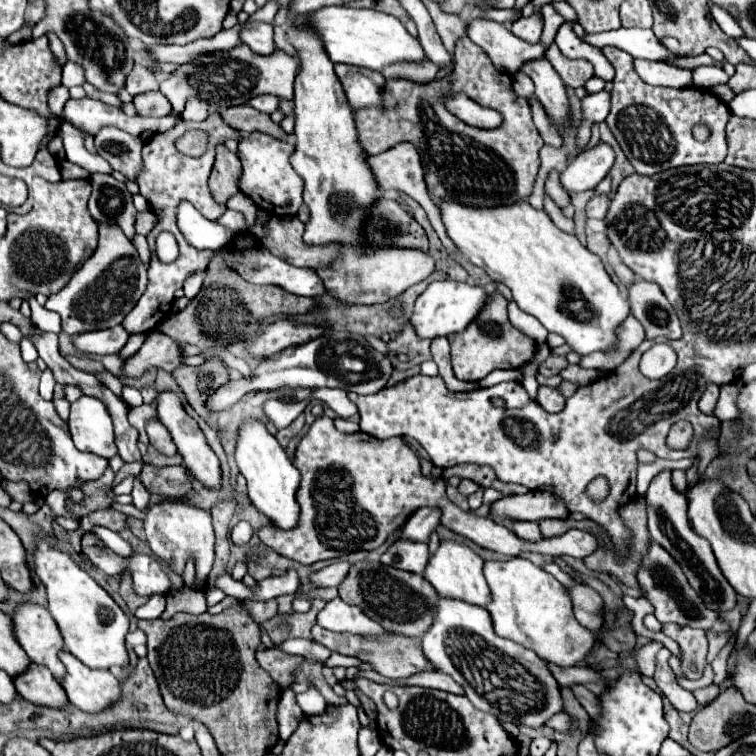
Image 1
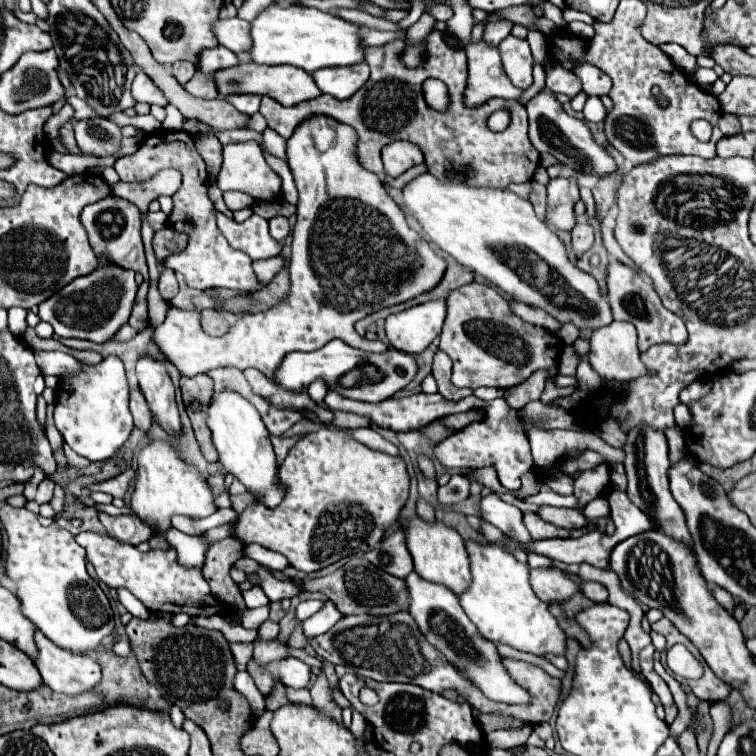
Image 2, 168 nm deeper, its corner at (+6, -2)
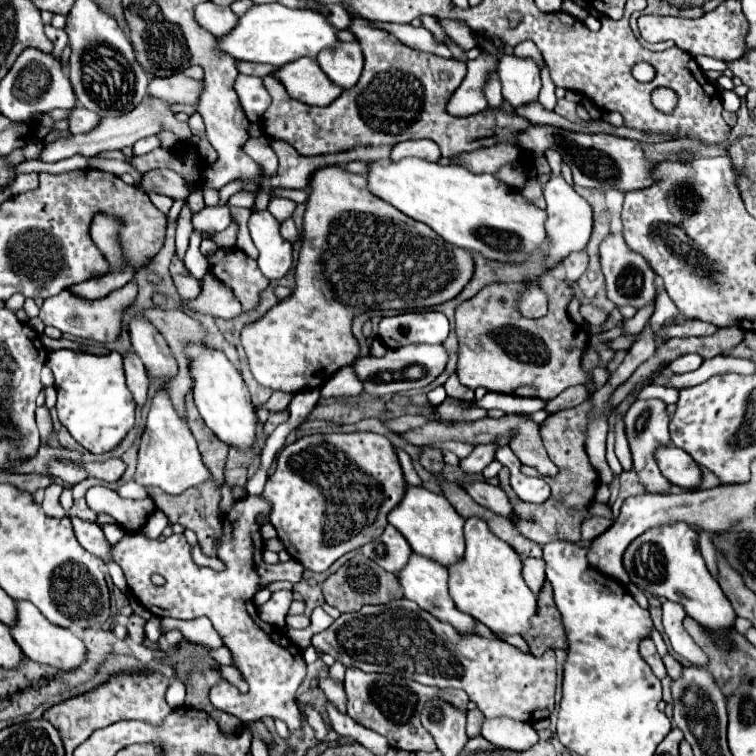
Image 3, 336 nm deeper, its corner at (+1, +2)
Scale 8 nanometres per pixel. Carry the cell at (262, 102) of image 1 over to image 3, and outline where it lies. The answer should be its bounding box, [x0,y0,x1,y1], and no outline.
[234,74,270,122]

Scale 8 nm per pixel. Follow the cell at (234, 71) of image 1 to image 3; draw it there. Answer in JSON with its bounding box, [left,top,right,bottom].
[272,60,342,106]

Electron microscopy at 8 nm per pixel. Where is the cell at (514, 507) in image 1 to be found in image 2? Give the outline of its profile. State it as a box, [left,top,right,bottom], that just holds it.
[539,506,591,530]

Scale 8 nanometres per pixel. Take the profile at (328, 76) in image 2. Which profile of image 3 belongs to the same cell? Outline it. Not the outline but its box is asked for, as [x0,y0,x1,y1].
[316,42,364,90]

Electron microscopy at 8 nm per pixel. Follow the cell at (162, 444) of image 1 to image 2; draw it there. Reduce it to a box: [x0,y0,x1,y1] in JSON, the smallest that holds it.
[129,388,151,432]

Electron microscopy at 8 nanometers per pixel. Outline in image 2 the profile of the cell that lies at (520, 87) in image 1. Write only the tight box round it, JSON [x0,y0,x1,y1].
[499,36,533,90]

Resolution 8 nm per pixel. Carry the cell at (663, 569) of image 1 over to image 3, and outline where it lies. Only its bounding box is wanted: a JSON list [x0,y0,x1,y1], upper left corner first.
[622,522,736,648]

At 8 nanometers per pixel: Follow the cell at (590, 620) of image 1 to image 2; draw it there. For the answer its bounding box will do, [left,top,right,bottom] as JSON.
[529,568,579,602]

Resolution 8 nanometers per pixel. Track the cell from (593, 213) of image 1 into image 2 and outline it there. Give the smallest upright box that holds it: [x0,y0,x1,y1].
[571,220,593,256]

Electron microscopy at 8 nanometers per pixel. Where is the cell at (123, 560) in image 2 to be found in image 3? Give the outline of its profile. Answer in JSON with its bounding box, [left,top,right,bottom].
[72,496,306,734]

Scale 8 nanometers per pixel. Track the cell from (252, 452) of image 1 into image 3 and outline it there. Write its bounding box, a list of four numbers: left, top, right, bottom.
[186,346,258,454]

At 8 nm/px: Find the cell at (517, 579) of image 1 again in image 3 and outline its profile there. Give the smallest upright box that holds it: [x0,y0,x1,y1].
[450,518,538,636]

